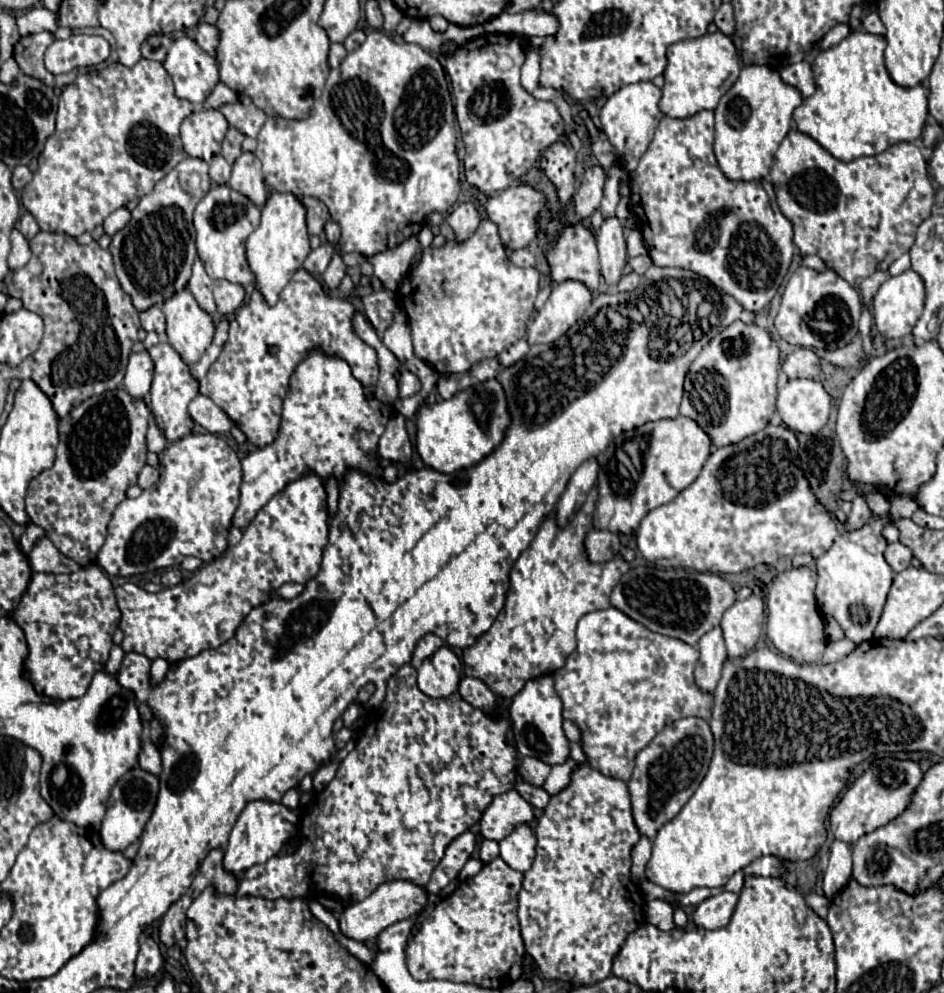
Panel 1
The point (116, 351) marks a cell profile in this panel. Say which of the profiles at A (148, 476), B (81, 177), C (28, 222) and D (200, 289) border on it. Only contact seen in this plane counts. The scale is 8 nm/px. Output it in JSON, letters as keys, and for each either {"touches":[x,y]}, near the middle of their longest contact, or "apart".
{"A":"apart","B":{"touches":[59,232]},"C":{"touches":[34,235]},"D":"apart"}

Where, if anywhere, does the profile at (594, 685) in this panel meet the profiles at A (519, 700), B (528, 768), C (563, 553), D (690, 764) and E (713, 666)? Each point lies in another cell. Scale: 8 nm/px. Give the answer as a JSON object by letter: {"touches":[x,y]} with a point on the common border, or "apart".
{"A":{"touches":[558,696]},"B":"apart","C":{"touches":[575,637]},"D":{"touches":[658,733]},"E":{"touches":[693,674]}}

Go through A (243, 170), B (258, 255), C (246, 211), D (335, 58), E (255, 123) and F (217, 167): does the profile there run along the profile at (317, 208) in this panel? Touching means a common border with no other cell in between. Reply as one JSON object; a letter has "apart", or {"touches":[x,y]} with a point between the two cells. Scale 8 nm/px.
{"A":"apart","B":{"touches":[305,216]},"C":"apart","D":"apart","E":"apart","F":"apart"}

